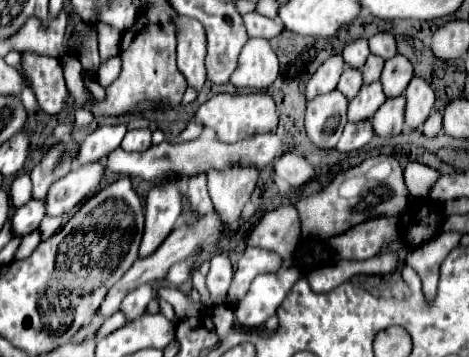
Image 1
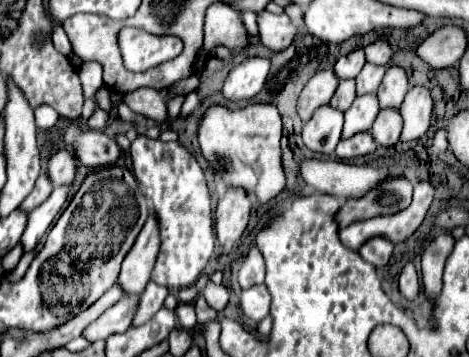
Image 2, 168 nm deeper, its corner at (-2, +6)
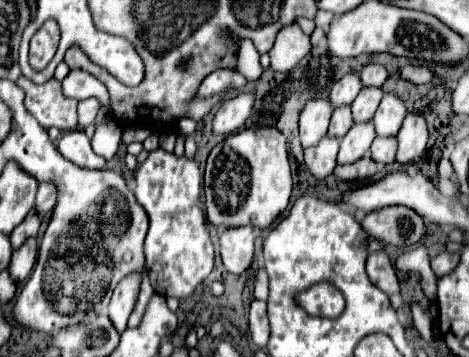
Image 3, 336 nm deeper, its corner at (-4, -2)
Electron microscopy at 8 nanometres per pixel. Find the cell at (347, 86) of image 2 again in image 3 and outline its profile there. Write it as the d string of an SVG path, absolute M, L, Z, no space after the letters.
M341 106L335 108L329 124L329 134L331 136L345 136L347 130L353 126L353 116L351 116L351 106Z

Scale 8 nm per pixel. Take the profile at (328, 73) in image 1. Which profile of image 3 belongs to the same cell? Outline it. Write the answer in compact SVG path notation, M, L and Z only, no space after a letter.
M329 98L309 100L309 104L305 104L299 118L299 134L303 148L315 146L319 142L319 138L327 132L331 114L333 114L333 104L329 104Z

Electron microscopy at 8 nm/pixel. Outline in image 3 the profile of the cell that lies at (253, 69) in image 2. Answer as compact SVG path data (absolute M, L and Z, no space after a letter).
M243 92L231 100L225 100L215 112L213 132L215 134L233 134L237 128L243 128L249 112L253 108L253 92Z

